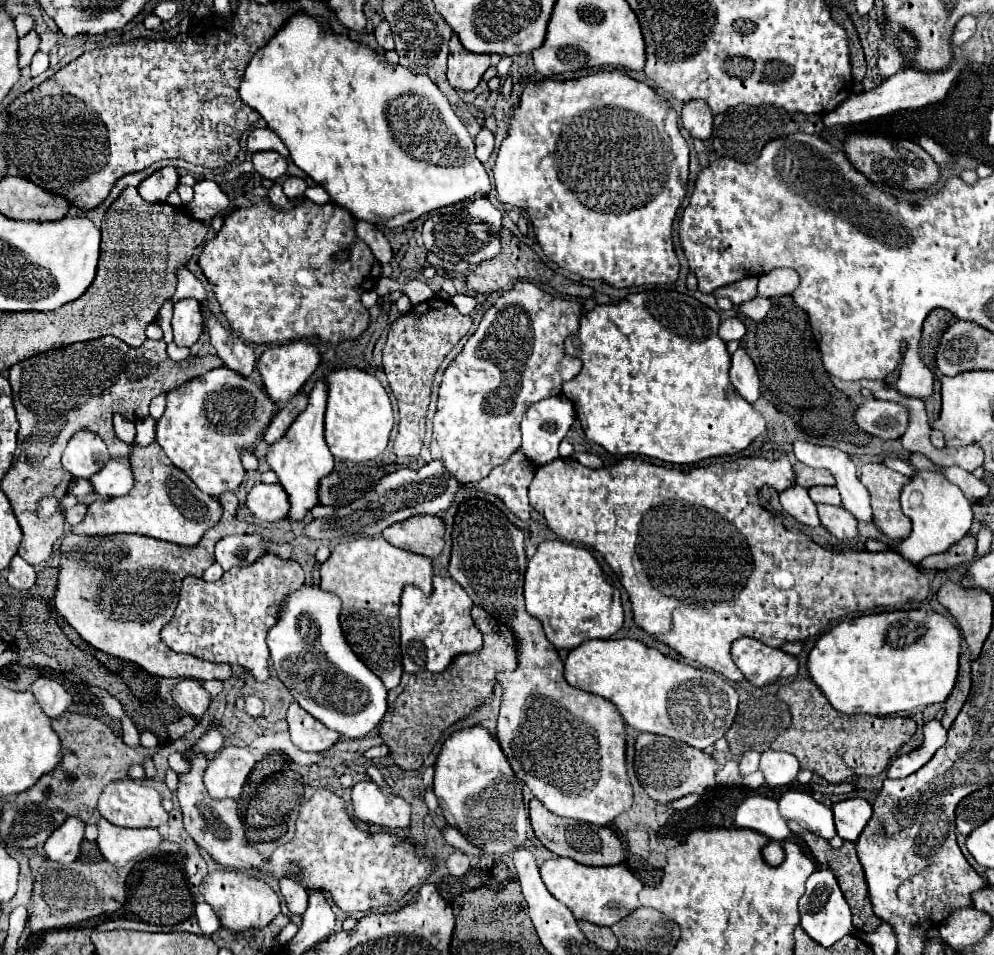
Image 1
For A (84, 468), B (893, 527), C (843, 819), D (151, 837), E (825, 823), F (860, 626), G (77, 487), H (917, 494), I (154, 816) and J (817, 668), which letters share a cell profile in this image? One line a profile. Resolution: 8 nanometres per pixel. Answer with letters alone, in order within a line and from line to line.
A
B
C
D
E
F J
G
H
I

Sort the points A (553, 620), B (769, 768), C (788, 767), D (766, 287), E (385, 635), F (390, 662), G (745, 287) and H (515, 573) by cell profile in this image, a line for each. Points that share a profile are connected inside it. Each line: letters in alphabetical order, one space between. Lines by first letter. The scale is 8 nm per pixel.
A
B C
D
E F
G
H

